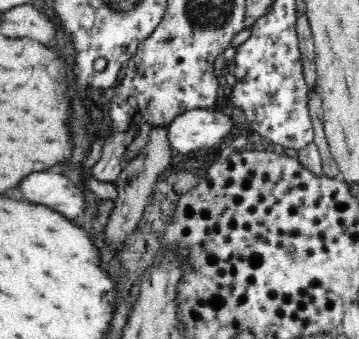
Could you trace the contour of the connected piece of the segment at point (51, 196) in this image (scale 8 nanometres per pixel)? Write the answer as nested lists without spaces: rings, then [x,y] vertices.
[[[31,173],[19,185],[25,199],[57,209],[72,221],[79,221],[87,209],[85,193],[59,173]]]

